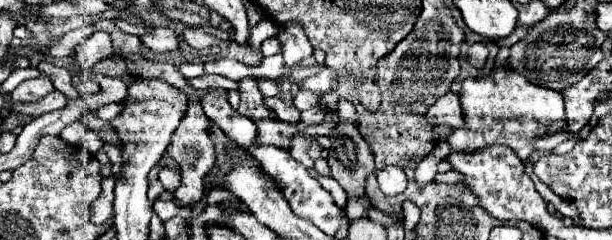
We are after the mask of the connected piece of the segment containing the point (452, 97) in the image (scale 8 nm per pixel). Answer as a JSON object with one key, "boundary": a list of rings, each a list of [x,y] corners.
{"boundary":[[[447,92],[445,96],[441,96],[425,114],[427,122],[437,126],[437,124],[447,124],[451,128],[459,128],[463,124],[463,108],[459,102],[459,94],[455,92]]]}

